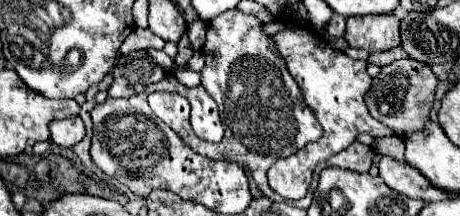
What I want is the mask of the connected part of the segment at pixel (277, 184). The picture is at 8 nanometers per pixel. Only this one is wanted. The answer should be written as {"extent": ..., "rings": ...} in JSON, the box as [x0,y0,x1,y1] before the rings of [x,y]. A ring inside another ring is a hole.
{"extent":[268,19,394,199],"rings":[[[294,19],[284,21],[284,25],[286,27],[280,33],[272,35],[272,39],[278,53],[284,57],[290,75],[304,91],[304,101],[308,101],[308,107],[312,107],[312,113],[322,123],[324,135],[316,143],[308,143],[296,155],[278,159],[268,169],[268,185],[284,199],[302,199],[312,183],[314,167],[354,143],[358,133],[370,133],[372,137],[394,133],[392,129],[378,123],[364,105],[364,93],[370,89],[372,83],[372,77],[366,73],[366,61],[354,61],[346,53],[332,49],[308,25],[296,23]]]}

